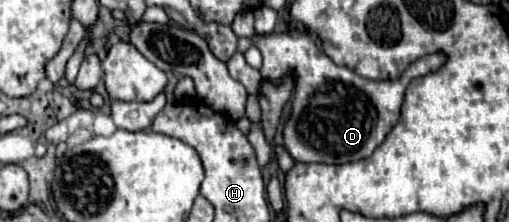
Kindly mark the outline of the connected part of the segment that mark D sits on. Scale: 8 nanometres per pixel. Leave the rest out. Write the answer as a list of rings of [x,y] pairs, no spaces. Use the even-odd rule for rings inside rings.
[[[295,31],[267,36],[251,36],[253,44],[263,54],[261,76],[273,84],[281,84],[283,76],[293,76],[295,94],[291,116],[283,128],[283,142],[291,158],[297,162],[319,164],[349,164],[369,158],[385,140],[399,120],[403,92],[414,78],[437,72],[445,62],[445,52],[433,52],[413,62],[395,82],[375,82],[361,78],[345,66],[337,66],[319,46],[316,37],[308,32]],[[425,66],[425,72],[421,68]]]

